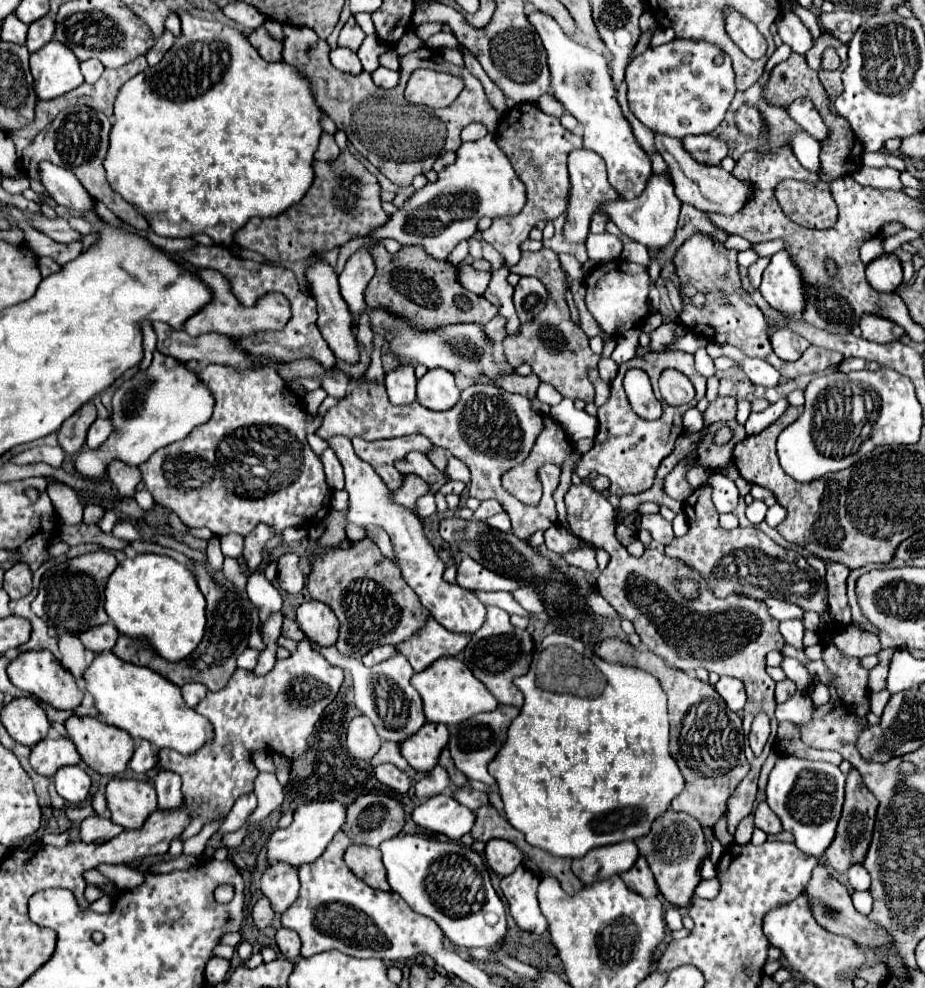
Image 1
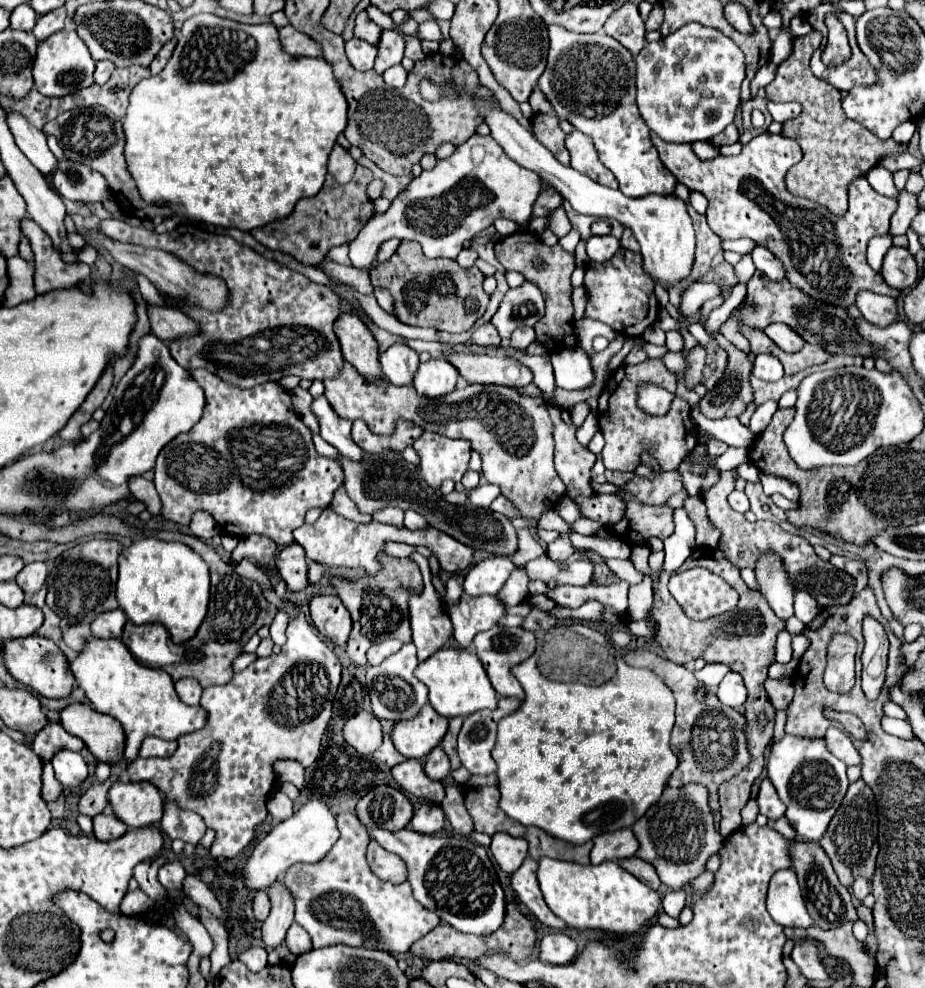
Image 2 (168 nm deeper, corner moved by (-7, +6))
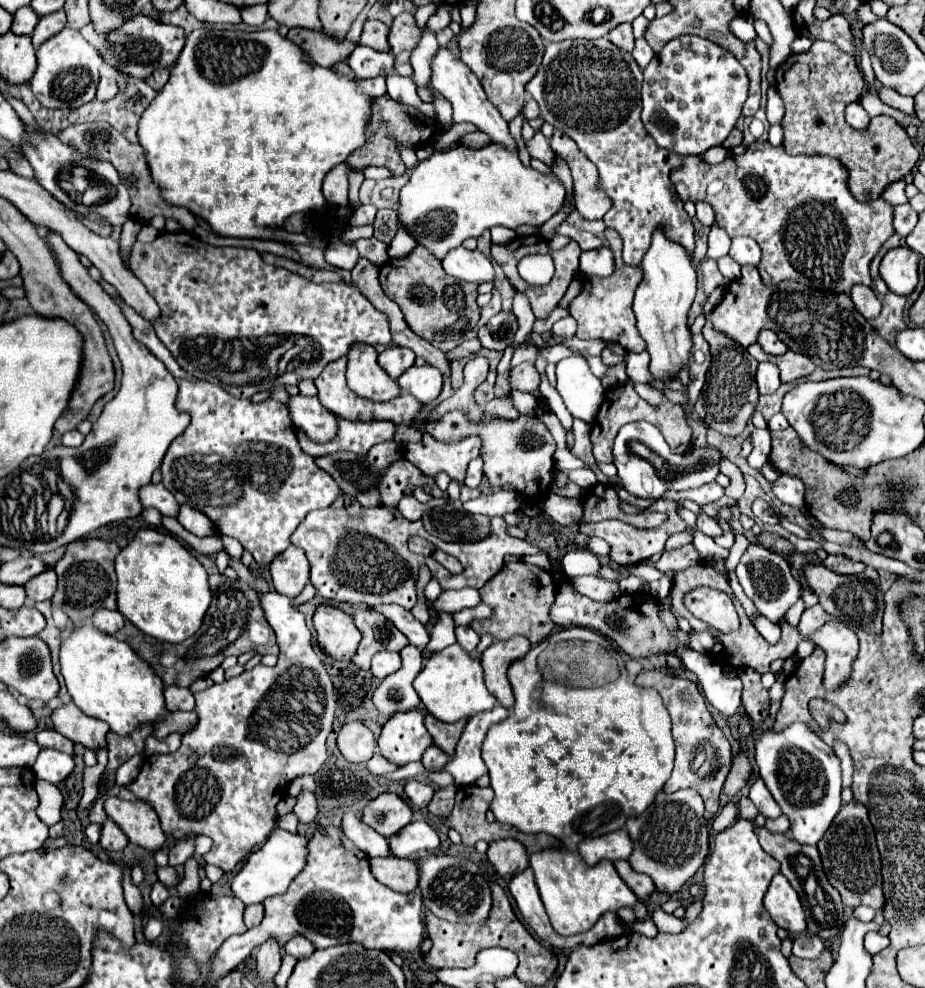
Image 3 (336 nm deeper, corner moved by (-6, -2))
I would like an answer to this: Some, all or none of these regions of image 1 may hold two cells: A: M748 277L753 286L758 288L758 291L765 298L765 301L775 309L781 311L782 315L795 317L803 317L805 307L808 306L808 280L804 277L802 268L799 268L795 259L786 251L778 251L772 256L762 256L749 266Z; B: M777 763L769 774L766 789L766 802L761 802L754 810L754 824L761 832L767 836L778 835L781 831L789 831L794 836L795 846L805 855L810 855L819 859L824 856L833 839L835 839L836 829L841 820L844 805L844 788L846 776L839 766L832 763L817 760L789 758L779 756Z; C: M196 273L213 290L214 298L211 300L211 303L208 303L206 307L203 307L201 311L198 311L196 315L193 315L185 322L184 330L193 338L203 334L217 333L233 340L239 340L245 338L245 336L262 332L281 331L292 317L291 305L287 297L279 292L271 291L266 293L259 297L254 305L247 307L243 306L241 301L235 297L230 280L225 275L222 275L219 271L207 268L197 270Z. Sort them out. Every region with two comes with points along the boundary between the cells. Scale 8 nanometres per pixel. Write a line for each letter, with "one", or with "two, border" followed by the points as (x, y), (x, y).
A: two, border (771, 256), (762, 272), (758, 288)
B: two, border (766, 801), (766, 804), (780, 821), (783, 830)
C: one

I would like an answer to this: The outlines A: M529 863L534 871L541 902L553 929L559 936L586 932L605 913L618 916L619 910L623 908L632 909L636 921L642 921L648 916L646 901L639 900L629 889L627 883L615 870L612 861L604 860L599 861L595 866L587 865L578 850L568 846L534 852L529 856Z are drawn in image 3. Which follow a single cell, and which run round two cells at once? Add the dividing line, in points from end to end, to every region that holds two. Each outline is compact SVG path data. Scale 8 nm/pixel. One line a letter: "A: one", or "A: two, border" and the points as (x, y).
A: one

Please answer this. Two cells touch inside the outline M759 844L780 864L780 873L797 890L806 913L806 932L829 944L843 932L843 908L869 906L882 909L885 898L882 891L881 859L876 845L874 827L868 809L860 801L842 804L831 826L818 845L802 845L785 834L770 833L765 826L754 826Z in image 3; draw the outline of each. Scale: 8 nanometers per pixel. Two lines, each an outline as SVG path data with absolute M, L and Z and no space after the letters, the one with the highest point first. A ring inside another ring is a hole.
M856 800L842 804L841 810L816 846L827 880L839 891L843 906L882 909L885 898L882 891L881 859L876 845L875 830L865 805Z
M754 826L754 831L759 837L761 847L779 861L780 873L787 877L791 886L797 890L803 911L806 913L806 932L812 933L827 944L831 943L843 932L844 906L839 891L827 880L817 846L802 845L785 834L770 833L765 826Z

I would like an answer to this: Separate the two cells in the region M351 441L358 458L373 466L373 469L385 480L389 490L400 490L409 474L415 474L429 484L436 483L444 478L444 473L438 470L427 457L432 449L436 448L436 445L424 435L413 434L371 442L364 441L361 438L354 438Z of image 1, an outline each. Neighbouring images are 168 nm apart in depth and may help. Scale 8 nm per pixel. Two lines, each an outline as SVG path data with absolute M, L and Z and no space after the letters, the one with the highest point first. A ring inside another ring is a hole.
M421 434L371 442L361 438L354 438L351 441L358 458L373 466L373 469L385 480L389 490L393 491L400 490L407 478L407 475L398 471L395 462L405 459L412 451L428 455L433 448L436 448L432 441Z
M418 451L407 454L405 459L395 462L395 467L404 475L415 474L429 484L436 483L444 478L442 471L438 470L427 455Z

